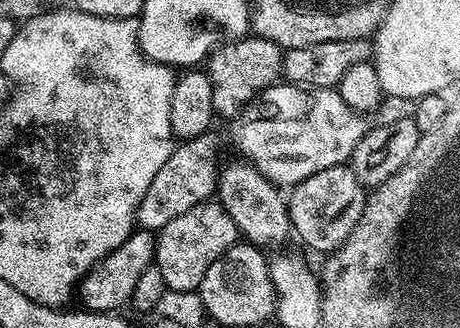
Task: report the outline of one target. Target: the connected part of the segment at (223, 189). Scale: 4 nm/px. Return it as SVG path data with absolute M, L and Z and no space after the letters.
M244 161L229 163L220 168L217 176L216 198L222 209L230 215L238 232L249 243L262 249L277 247L285 238L290 238L289 205L286 196L277 184L271 182L259 169Z

